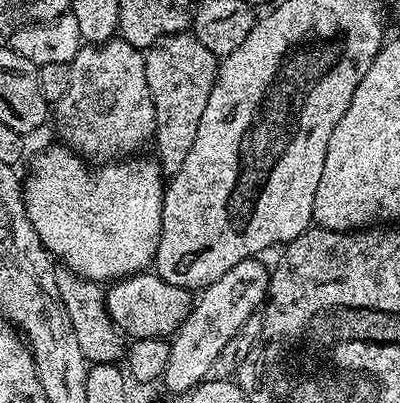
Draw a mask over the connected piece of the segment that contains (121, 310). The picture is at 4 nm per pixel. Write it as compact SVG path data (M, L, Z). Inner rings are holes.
M146 271L133 277L122 277L104 290L103 300L109 318L117 324L122 334L130 338L163 337L172 338L187 315L193 309L194 294L183 287L175 287L157 276L156 272Z

